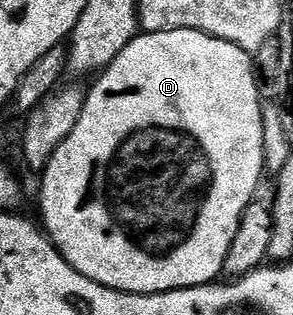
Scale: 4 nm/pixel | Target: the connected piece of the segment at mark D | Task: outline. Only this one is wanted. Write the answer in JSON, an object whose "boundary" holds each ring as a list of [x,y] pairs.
{"boundary":[[[193,29],[140,33],[136,35],[134,41],[101,72],[94,82],[95,81],[96,83],[92,85],[91,91],[89,87],[89,90],[86,92],[83,101],[83,112],[77,121],[77,125],[73,129],[73,133],[69,133],[69,137],[65,142],[55,150],[46,170],[41,173],[43,184],[39,187],[39,211],[43,214],[43,223],[41,222],[42,230],[45,232],[47,238],[54,243],[59,254],[65,257],[65,261],[69,261],[69,265],[73,265],[73,269],[77,269],[77,273],[81,273],[85,277],[97,281],[102,287],[108,287],[114,291],[124,291],[130,295],[159,295],[163,291],[180,291],[186,287],[203,287],[206,283],[216,282],[216,280],[223,275],[223,266],[225,265],[225,257],[229,253],[229,245],[233,245],[233,237],[237,237],[241,213],[245,213],[245,209],[256,198],[255,190],[259,187],[259,178],[265,175],[263,165],[264,104],[262,102],[259,103],[259,87],[261,88],[261,83],[257,78],[257,68],[252,56],[248,54],[248,52],[242,51],[235,43],[230,43],[224,39],[218,39],[217,37],[206,35]]]}

